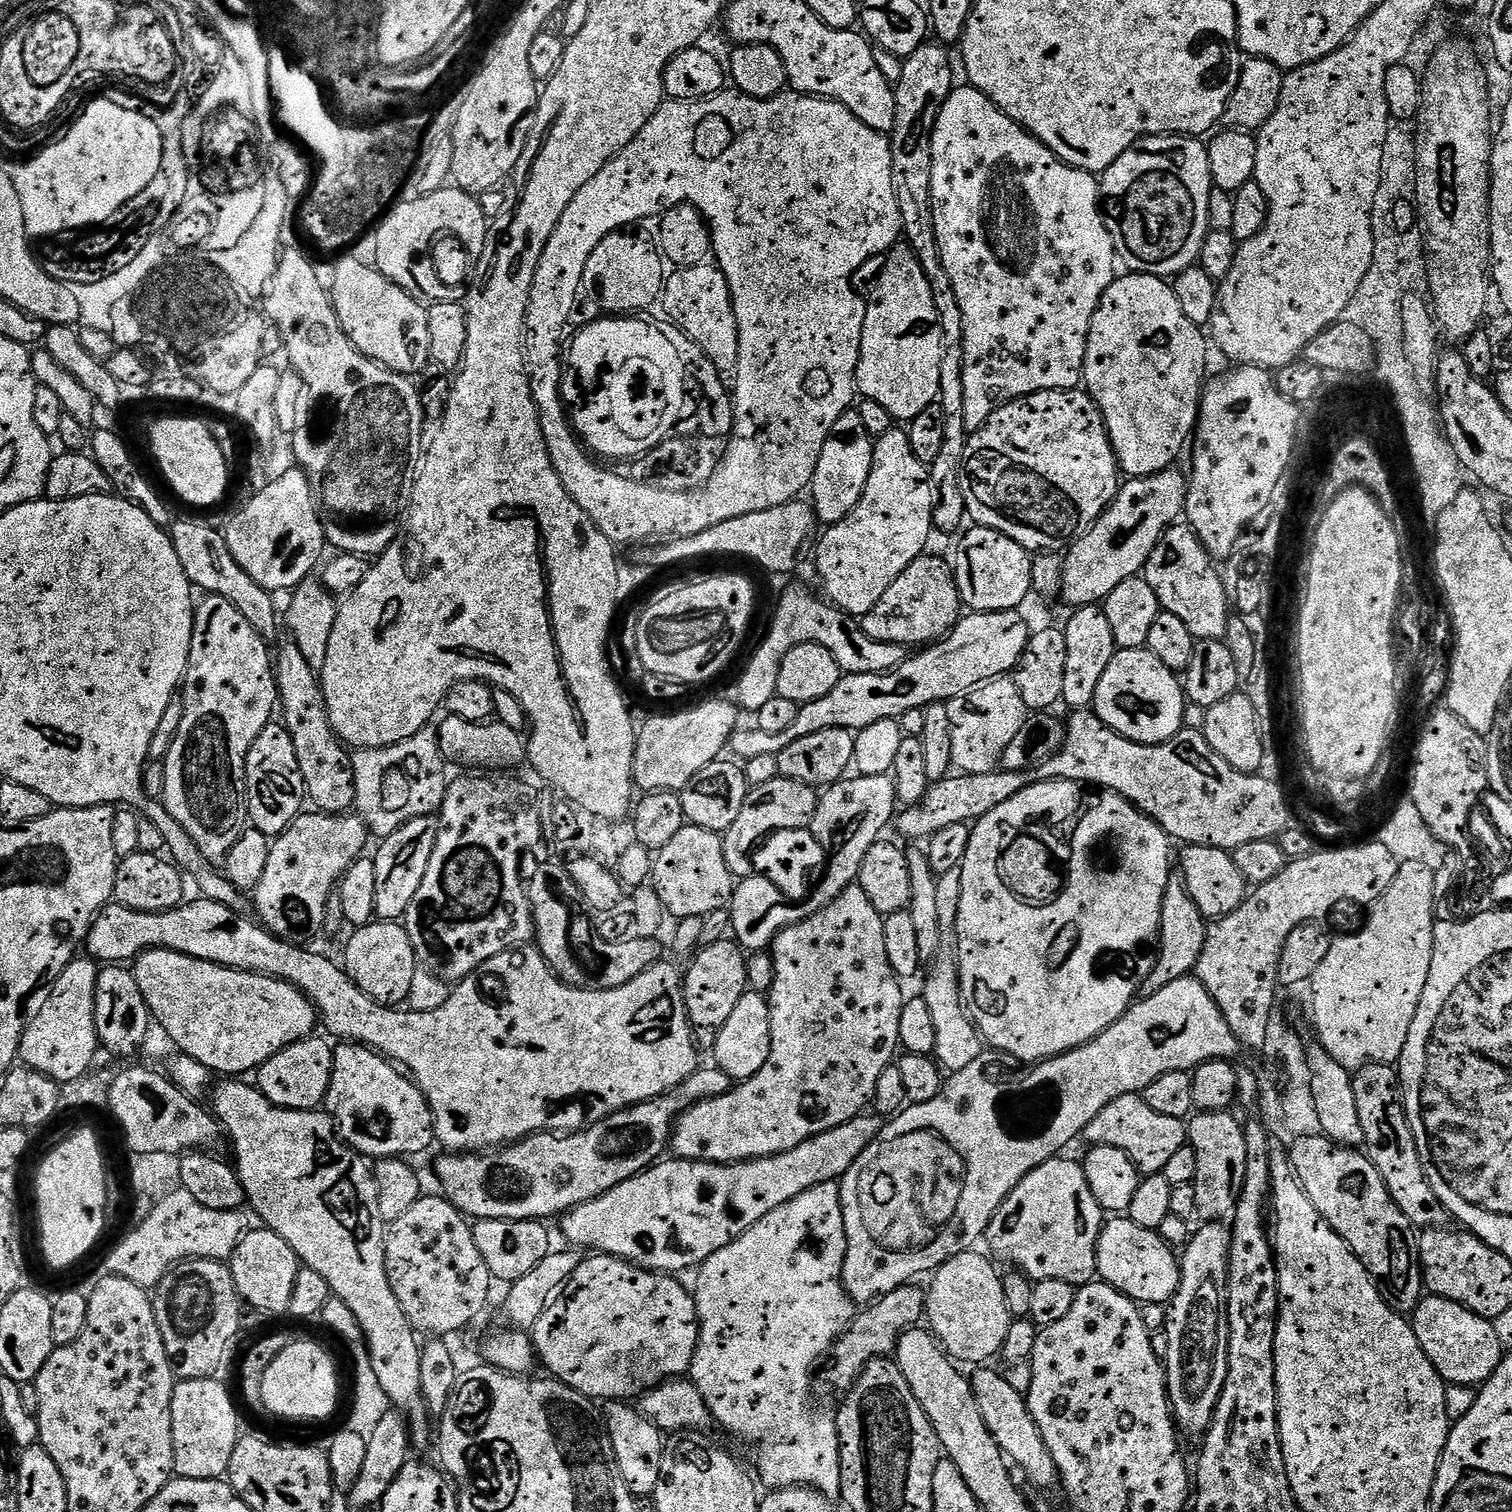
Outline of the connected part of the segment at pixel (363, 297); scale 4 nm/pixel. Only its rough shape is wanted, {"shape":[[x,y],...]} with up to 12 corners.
{"shape":[[360,260],[330,295],[363,356],[409,378],[430,364],[428,308]]}

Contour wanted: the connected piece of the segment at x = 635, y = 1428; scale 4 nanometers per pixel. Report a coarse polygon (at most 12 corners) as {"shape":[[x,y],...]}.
{"shape":[[608,1402],[602,1423],[637,1498],[660,1481],[665,1437],[639,1407]]}

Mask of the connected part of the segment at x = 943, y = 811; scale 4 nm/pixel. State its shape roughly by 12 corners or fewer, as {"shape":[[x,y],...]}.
{"shape":[[1028,772],[949,774],[894,828],[920,842],[982,819],[1028,787]]}

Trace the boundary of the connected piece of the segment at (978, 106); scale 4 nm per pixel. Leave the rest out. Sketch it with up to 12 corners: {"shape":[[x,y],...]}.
{"shape":[[953,87],[930,198],[965,430],[1080,388],[1097,177]]}

